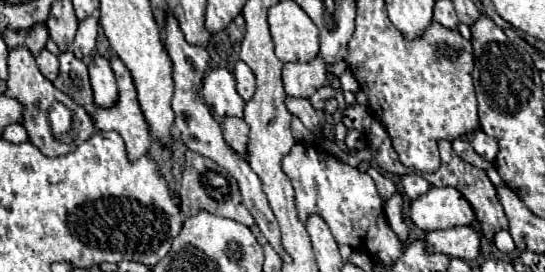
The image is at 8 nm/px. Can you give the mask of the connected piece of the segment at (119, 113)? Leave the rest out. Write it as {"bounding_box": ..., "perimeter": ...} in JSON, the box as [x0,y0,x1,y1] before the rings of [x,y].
{"bounding_box":[93,56,151,160],"perimeter":[[[117,56],[111,58],[111,68],[115,72],[115,78],[117,78],[117,86],[119,86],[119,100],[113,108],[109,110],[103,110],[103,108],[95,108],[95,114],[93,114],[93,120],[95,120],[95,126],[99,130],[115,130],[123,136],[125,140],[125,146],[127,146],[127,154],[129,154],[129,160],[137,160],[141,158],[143,154],[147,154],[149,146],[151,146],[151,130],[149,130],[149,124],[141,112],[141,106],[139,106],[139,100],[137,100],[137,90],[135,90],[135,84],[133,84],[133,78],[131,78],[131,72],[127,70],[127,66],[123,64],[123,60],[119,60]]]}

